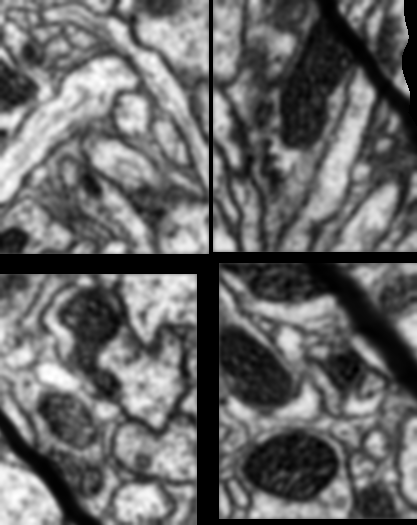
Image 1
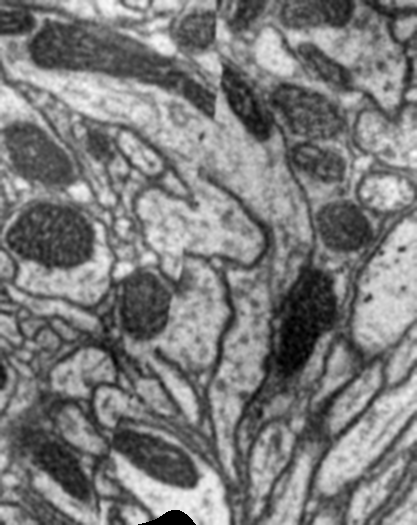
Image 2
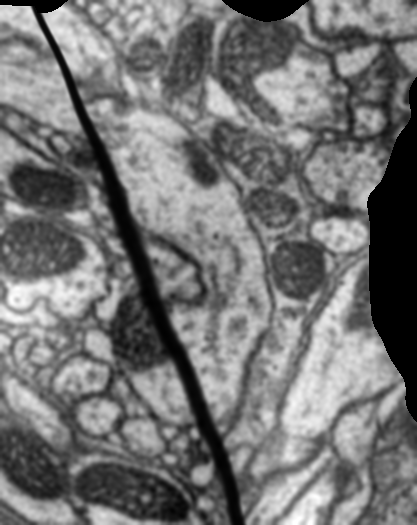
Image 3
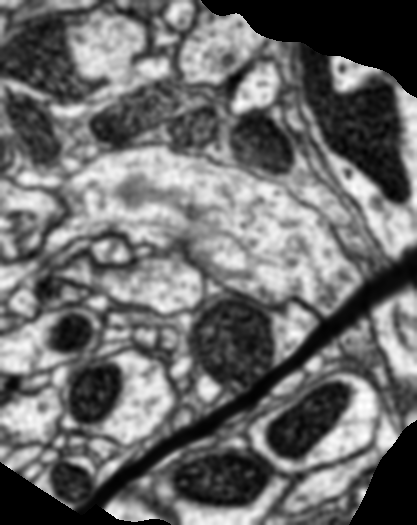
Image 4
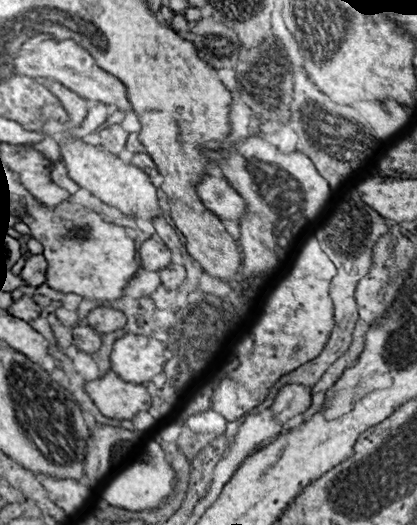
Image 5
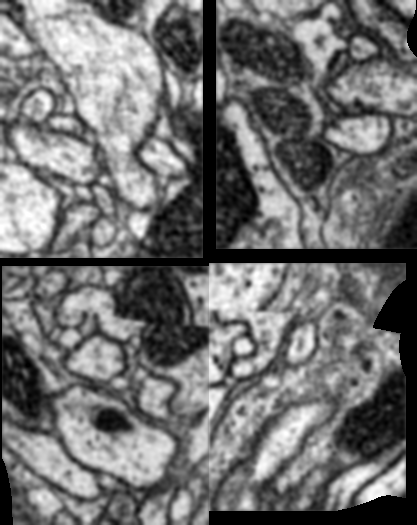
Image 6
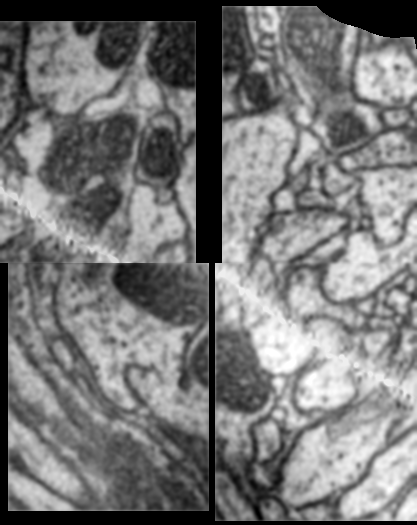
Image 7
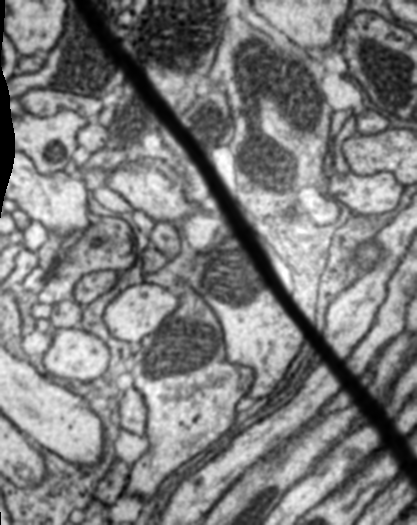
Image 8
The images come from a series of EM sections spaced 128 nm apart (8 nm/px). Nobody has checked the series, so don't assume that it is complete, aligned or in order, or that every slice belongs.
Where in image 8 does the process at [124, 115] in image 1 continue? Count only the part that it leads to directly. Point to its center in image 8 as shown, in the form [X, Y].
[74, 354]

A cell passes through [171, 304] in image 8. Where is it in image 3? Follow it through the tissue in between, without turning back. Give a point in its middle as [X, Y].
[84, 377]

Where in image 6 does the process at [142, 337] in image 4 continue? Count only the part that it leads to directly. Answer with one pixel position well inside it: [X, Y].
[79, 217]

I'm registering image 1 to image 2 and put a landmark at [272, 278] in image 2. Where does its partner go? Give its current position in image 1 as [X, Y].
[297, 1]

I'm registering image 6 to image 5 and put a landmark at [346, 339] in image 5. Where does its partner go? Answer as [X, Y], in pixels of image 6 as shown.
[303, 281]

